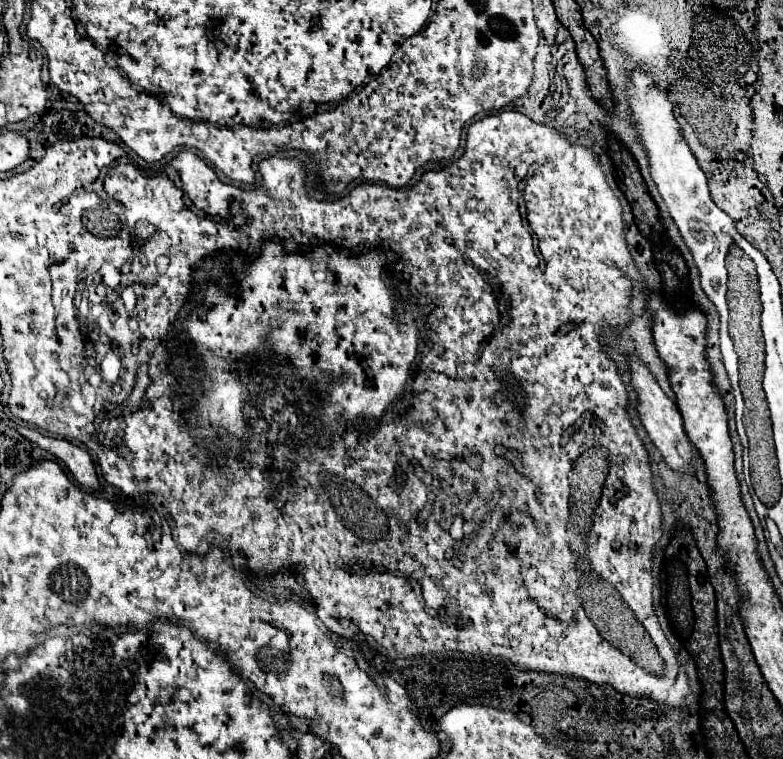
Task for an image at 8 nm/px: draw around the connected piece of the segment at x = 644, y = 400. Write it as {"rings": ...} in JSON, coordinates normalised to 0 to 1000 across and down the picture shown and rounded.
{"rings":[[[805,470],[802,478],[805,486],[805,505],[815,520],[815,547],[817,555],[828,570],[828,576],[833,578],[833,584],[845,594],[851,610],[861,618],[861,621],[881,621],[884,613],[884,584],[874,570],[874,557],[871,557],[871,547],[866,542],[866,536],[861,534],[861,528],[856,528],[848,515],[840,510],[840,502],[835,499],[835,494],[830,491],[830,486],[815,473],[815,470]]]}

